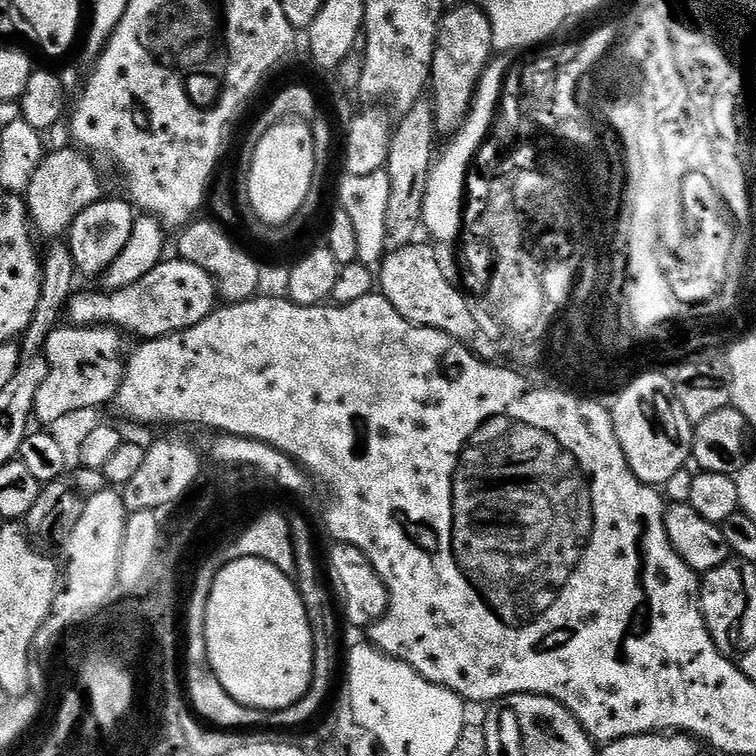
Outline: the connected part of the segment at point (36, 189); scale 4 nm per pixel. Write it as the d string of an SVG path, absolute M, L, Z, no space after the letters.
M71 147L60 148L57 152L49 151L38 170L34 170L34 178L30 178L26 193L28 219L39 235L41 232L44 236L56 236L52 238L63 237L72 227L74 218L78 218L78 214L82 214L86 206L98 202L105 195L93 157L85 154L79 147Z

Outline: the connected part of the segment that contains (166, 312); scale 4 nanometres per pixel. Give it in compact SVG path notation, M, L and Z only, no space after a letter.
M165 258L150 274L117 292L80 292L68 299L66 316L76 326L111 326L133 332L144 340L156 340L198 326L218 307L216 280L202 266L189 260Z

